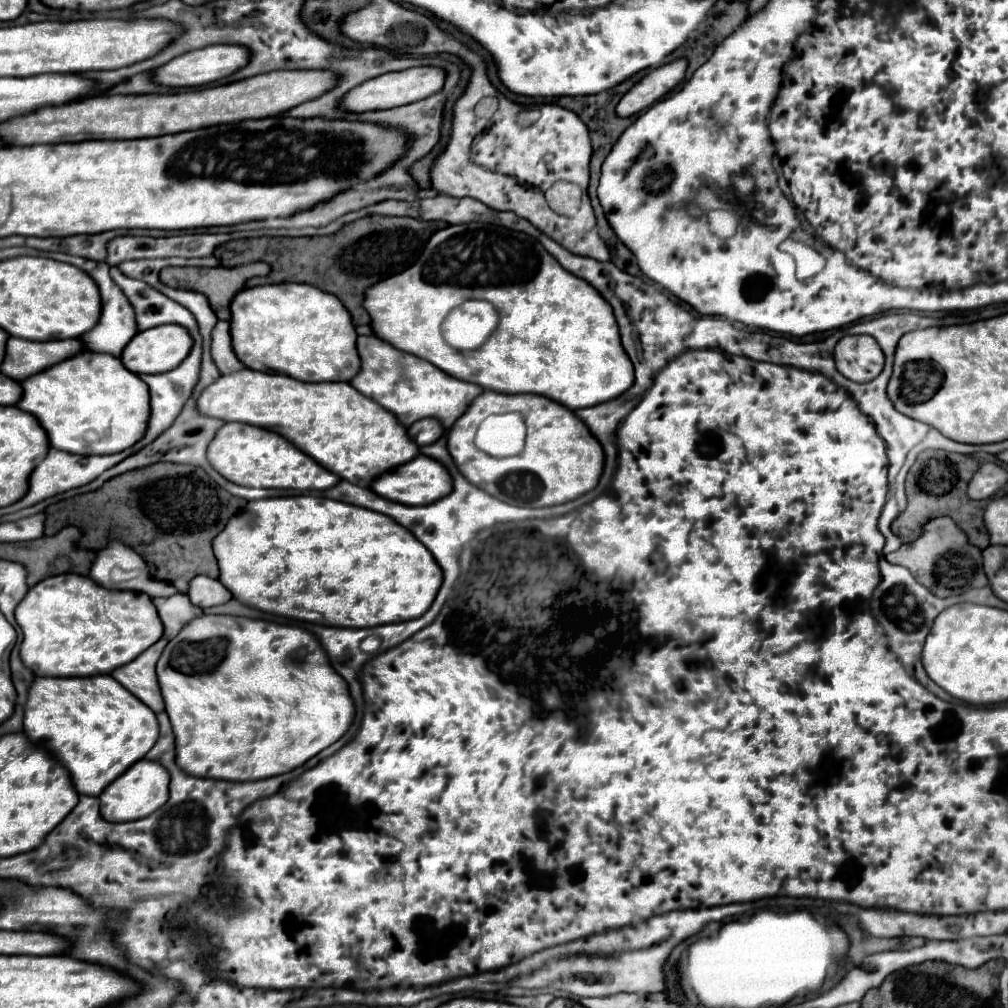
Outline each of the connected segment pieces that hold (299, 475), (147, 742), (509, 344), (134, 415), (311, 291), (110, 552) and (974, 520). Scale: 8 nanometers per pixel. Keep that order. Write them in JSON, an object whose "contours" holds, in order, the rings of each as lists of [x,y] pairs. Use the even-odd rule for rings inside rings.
{"contours":[[[[224,423],[206,449],[210,465],[228,481],[242,487],[266,487],[266,489],[298,489],[298,491],[324,491],[336,485],[340,477],[312,461],[306,453],[296,449],[290,441],[278,433],[248,425],[248,423]]],[[[110,675],[94,677],[38,677],[28,689],[28,701],[24,707],[22,733],[40,749],[48,751],[70,773],[72,785],[80,795],[98,797],[116,777],[120,777],[130,765],[140,761],[156,743],[158,727],[156,715],[142,705],[132,693],[118,685]]],[[[482,221],[438,229],[428,239],[418,261],[402,273],[370,285],[362,305],[372,319],[372,331],[378,339],[382,337],[382,341],[392,343],[392,347],[430,361],[444,373],[476,383],[482,389],[512,395],[532,393],[548,397],[568,409],[582,409],[610,401],[632,385],[632,363],[628,363],[624,349],[620,349],[620,333],[616,329],[616,319],[612,317],[612,307],[596,293],[596,289],[592,289],[592,285],[562,269],[540,241],[526,233]],[[470,299],[492,303],[500,319],[486,343],[474,351],[458,351],[444,341],[442,323],[456,305]]],[[[80,351],[24,379],[20,385],[22,397],[16,407],[40,421],[48,435],[48,445],[54,449],[78,455],[118,453],[132,447],[140,439],[140,433],[144,433],[144,421],[148,421],[148,387],[118,357],[108,353]],[[88,433],[94,433],[96,439],[90,441]]],[[[306,283],[242,289],[230,303],[234,355],[254,371],[282,373],[300,381],[350,381],[360,371],[356,331],[346,307],[330,293]]],[[[110,541],[104,549],[100,549],[96,553],[96,559],[94,559],[92,569],[90,569],[90,579],[96,581],[98,585],[106,587],[106,589],[136,591],[136,593],[146,593],[148,597],[168,597],[168,595],[176,593],[176,589],[172,589],[170,583],[152,579],[148,575],[148,567],[146,567],[144,559],[136,551],[126,547],[122,541]]],[[[924,451],[918,455],[916,463],[912,465],[912,469],[908,471],[906,477],[906,495],[908,495],[908,507],[906,511],[892,523],[892,531],[894,535],[898,535],[902,539],[902,543],[910,543],[916,537],[920,537],[922,527],[936,517],[942,515],[950,515],[962,529],[966,529],[968,539],[974,547],[978,549],[986,549],[990,545],[988,541],[988,531],[984,527],[984,509],[980,509],[980,505],[976,501],[968,501],[970,507],[966,507],[966,485],[968,479],[972,477],[972,473],[976,473],[976,469],[986,463],[986,459],[976,459],[974,455],[958,455],[958,453],[946,453],[946,451]]]]}

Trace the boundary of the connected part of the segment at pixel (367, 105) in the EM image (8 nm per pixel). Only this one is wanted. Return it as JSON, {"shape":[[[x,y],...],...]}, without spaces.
{"shape":[[[414,67],[414,69],[398,71],[398,73],[384,73],[380,77],[374,77],[366,83],[354,87],[352,91],[348,91],[340,101],[340,109],[348,111],[348,113],[392,109],[392,107],[400,107],[400,105],[408,105],[408,103],[426,99],[432,93],[440,91],[442,85],[444,85],[444,71],[438,67]]]}

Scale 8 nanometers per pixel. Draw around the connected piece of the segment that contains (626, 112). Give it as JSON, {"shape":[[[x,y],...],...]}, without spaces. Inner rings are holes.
{"shape":[[[678,59],[674,63],[662,65],[654,69],[650,75],[646,75],[638,85],[634,85],[616,105],[618,117],[632,117],[644,109],[648,109],[652,103],[668,95],[684,77],[686,61]]]}

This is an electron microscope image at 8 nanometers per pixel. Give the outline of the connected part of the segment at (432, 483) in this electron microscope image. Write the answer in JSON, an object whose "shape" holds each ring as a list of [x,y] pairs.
{"shape":[[[418,455],[406,465],[398,465],[396,469],[376,477],[370,489],[374,493],[380,493],[380,497],[388,497],[388,501],[400,501],[404,505],[430,505],[432,501],[444,497],[448,489],[452,489],[452,481],[448,481],[448,473],[444,473],[442,465],[436,465],[436,461],[430,457]]]}

